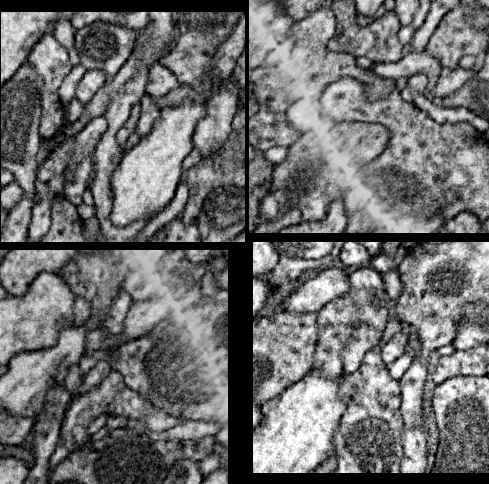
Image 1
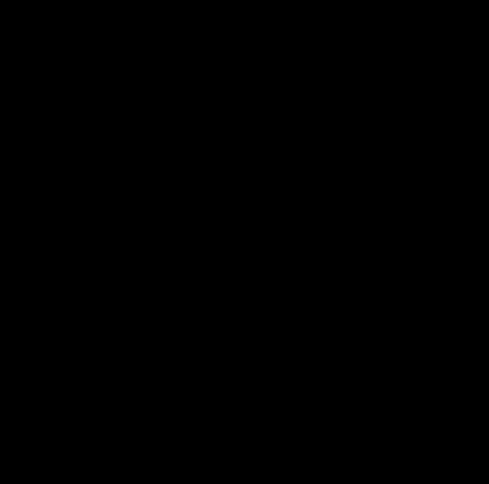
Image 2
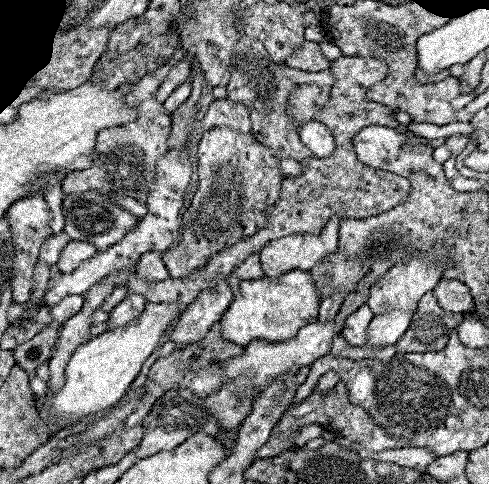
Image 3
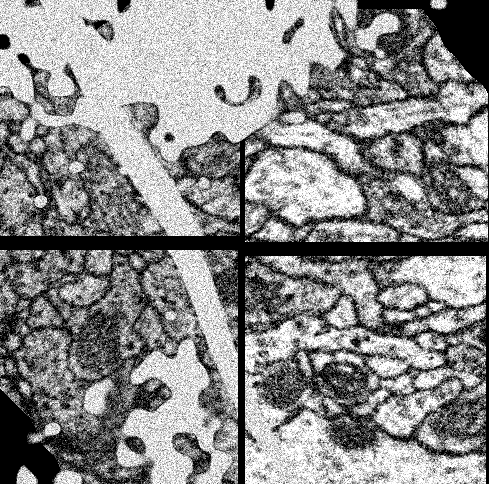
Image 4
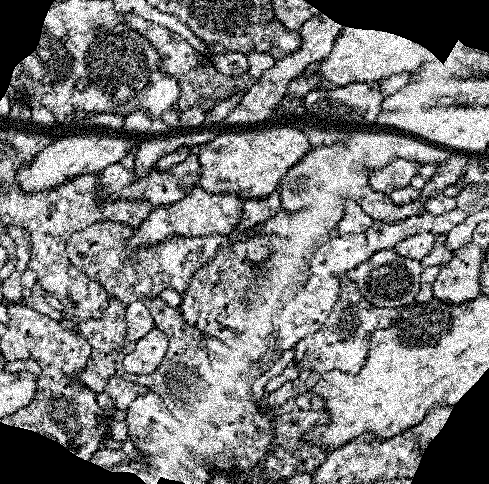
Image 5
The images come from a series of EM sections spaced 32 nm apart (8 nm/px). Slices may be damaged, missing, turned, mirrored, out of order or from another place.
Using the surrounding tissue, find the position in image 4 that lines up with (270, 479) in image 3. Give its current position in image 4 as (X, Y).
(415, 70)

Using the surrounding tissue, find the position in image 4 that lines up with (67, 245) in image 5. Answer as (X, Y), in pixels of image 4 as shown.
(80, 149)

